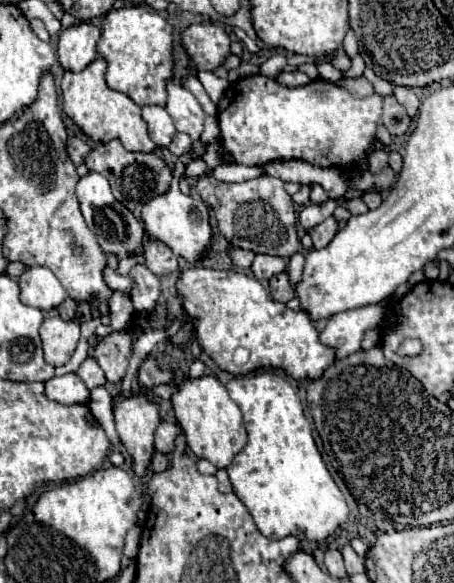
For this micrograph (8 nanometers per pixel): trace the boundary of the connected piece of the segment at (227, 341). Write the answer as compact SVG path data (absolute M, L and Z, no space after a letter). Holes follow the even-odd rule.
M191 267L183 271L183 275L179 277L177 289L183 299L185 317L195 321L197 343L217 363L217 367L227 373L245 375L255 369L273 367L273 369L283 369L293 379L319 379L323 371L335 361L335 349L319 341L319 331L313 325L313 319L309 317L309 313L305 313L303 309L291 311L285 303L273 301L269 297L269 291L255 277L249 277L237 271L215 271L215 269ZM237 347L245 347L249 351L249 361L241 367L233 363L233 351Z

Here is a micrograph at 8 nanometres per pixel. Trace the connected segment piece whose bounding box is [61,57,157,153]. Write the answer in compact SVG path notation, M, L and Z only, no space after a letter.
M97 57L93 63L89 63L79 73L65 71L65 75L61 79L63 111L93 141L107 143L111 139L119 139L125 149L143 151L143 153L153 151L157 145L147 135L147 123L141 117L141 107L137 103L133 103L125 93L119 93L119 91L113 91L107 87L105 69L107 69L107 61L103 57Z

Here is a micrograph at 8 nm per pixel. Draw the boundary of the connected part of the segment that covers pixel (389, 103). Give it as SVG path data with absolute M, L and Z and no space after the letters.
M391 95L383 97L383 115L381 115L381 119L383 119L383 125L389 129L389 133L393 133L393 135L403 135L409 129L409 123L411 123L405 109Z

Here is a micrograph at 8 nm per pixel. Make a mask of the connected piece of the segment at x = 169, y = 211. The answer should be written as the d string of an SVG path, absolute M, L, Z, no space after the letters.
M177 179L171 181L169 189L151 201L147 201L141 209L141 219L145 223L145 231L163 241L171 251L189 263L195 263L201 253L207 249L209 239L211 239L211 227L209 227L209 211L203 201L193 199L191 195L183 195L177 187Z

